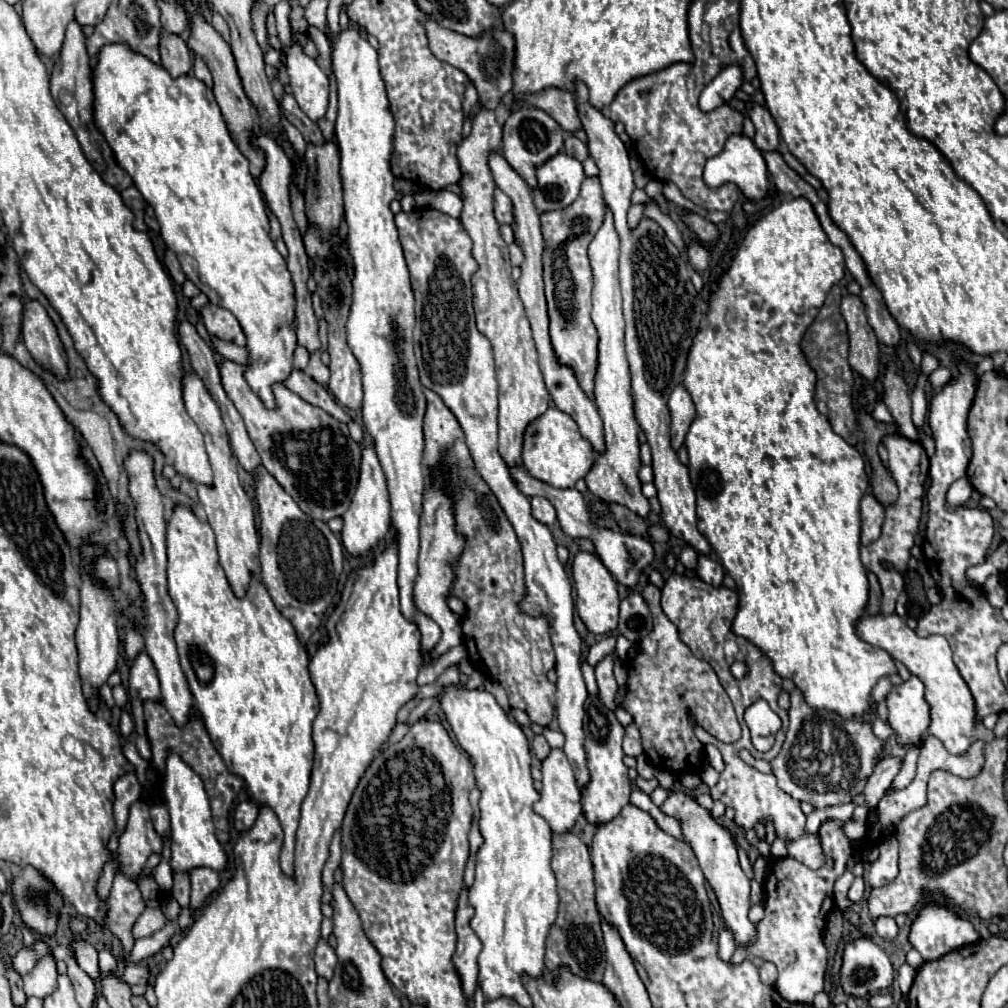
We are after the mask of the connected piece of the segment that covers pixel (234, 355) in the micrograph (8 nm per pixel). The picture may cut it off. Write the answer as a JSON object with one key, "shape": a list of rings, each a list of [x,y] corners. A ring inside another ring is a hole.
{"shape":[[[212,337],[212,343],[214,343],[214,349],[224,355],[226,359],[234,361],[234,363],[240,363],[240,365],[246,365],[246,349],[244,347],[238,347],[234,343],[228,343],[228,341],[218,341],[216,337]]]}

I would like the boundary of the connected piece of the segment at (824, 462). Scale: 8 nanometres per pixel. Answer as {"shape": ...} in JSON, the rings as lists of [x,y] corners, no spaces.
{"shape":[[[804,197],[790,199],[764,215],[744,237],[738,255],[734,257],[728,273],[720,279],[718,289],[714,291],[714,299],[710,303],[708,319],[710,327],[700,329],[698,337],[694,337],[694,345],[690,349],[688,367],[684,373],[684,385],[690,391],[694,405],[696,405],[696,419],[690,425],[690,431],[686,435],[686,447],[690,455],[690,479],[694,483],[696,491],[696,513],[698,513],[698,529],[712,545],[714,553],[722,561],[724,569],[730,573],[730,577],[736,581],[736,593],[738,593],[738,613],[732,623],[732,631],[740,637],[746,637],[752,645],[756,645],[764,657],[772,661],[774,673],[778,673],[782,679],[792,679],[794,685],[802,691],[804,701],[812,709],[824,709],[840,715],[846,721],[862,721],[872,723],[874,721],[874,701],[872,701],[872,689],[876,687],[878,679],[890,677],[896,673],[894,659],[880,647],[874,647],[866,641],[862,641],[856,635],[856,623],[860,621],[866,605],[868,605],[868,577],[866,569],[860,561],[860,499],[868,489],[868,475],[864,467],[862,455],[856,451],[856,447],[848,445],[840,435],[836,435],[828,423],[828,419],[816,409],[814,403],[814,383],[816,377],[806,365],[806,359],[802,357],[802,351],[798,349],[798,341],[802,339],[802,333],[808,329],[810,321],[816,319],[820,307],[824,305],[824,299],[832,285],[836,285],[844,277],[844,255],[842,251],[830,243],[826,237],[816,211],[812,203]]]}

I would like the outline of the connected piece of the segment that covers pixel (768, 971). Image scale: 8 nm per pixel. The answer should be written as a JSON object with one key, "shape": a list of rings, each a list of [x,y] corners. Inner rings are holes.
{"shape":[[[762,963],[762,967],[760,967],[760,981],[762,981],[764,985],[770,985],[770,987],[774,987],[774,983],[776,983],[776,977],[778,977],[778,971],[776,971],[776,967],[774,967],[772,963]]]}

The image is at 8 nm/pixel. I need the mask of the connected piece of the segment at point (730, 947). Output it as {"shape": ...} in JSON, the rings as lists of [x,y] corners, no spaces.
{"shape":[[[722,929],[720,931],[720,937],[718,937],[718,957],[722,961],[730,961],[730,957],[732,957],[734,951],[736,951],[734,937],[730,937],[730,931],[728,929]]]}

